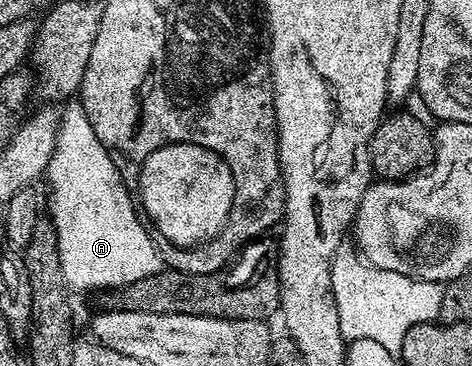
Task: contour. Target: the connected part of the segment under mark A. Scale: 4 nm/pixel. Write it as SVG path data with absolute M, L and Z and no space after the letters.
M72 102L68 109L60 112L60 125L56 127L56 145L48 163L48 208L50 219L57 234L58 258L61 270L69 289L75 288L112 288L119 290L127 284L138 282L152 276L162 268L162 252L152 241L153 233L140 225L137 205L133 197L128 197L128 188L111 160L109 149L105 148L98 134L90 126L84 109L79 103Z

